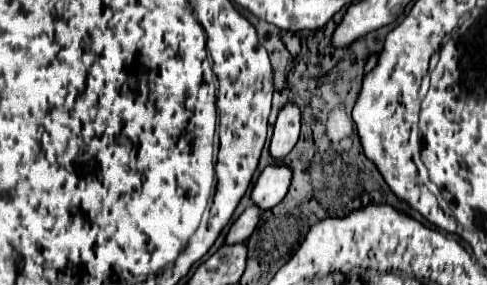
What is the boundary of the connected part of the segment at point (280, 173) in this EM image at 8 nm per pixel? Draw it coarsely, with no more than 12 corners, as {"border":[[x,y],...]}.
{"border":[[269,165],[251,191],[261,211],[275,207],[287,193],[291,169]]}

